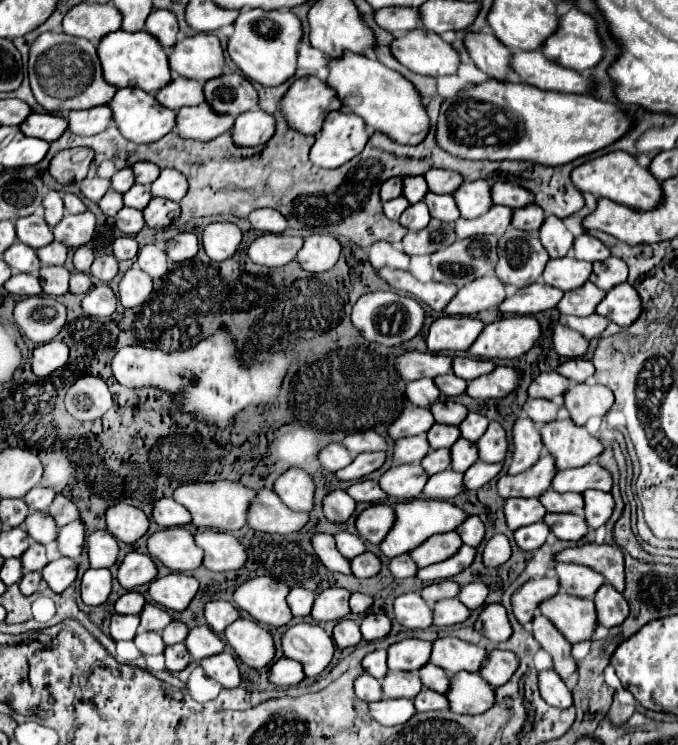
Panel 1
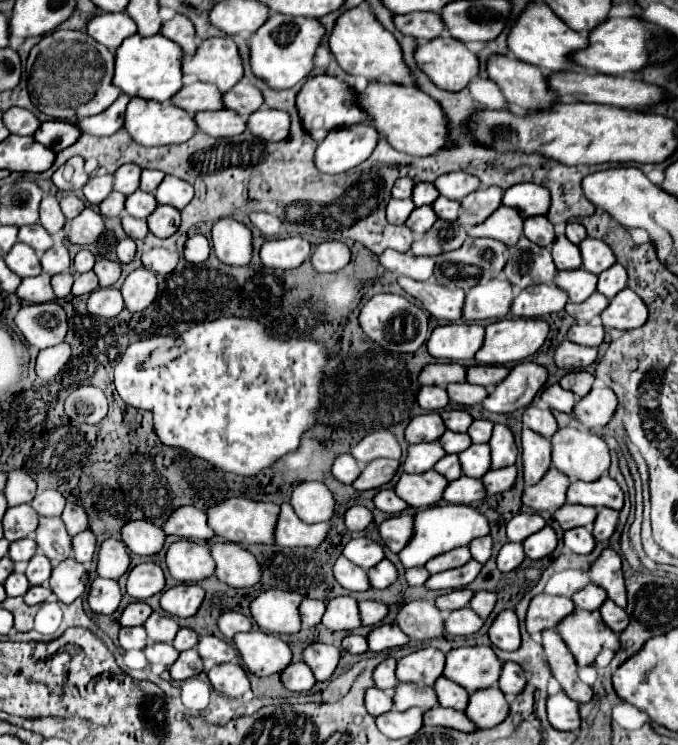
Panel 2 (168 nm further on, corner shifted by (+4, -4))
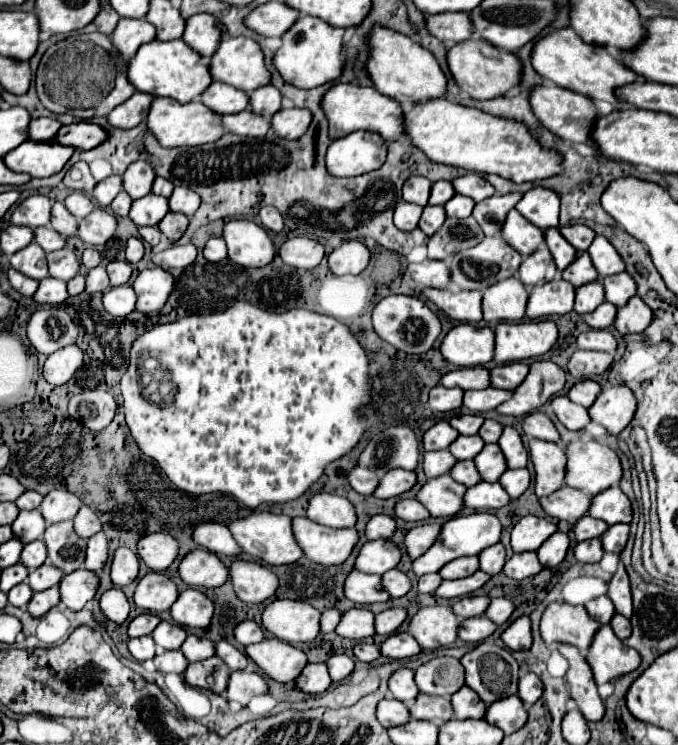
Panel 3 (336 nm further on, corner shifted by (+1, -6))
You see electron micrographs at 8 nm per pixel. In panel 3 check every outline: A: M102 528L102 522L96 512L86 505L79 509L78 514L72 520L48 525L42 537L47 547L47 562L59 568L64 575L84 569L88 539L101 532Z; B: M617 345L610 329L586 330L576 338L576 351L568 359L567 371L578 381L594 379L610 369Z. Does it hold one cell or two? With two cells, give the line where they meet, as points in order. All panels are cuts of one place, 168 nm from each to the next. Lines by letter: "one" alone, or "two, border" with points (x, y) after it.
A: two, border (72, 520), (74, 531), (87, 539)
B: two, border (576, 349), (607, 351), (612, 355)

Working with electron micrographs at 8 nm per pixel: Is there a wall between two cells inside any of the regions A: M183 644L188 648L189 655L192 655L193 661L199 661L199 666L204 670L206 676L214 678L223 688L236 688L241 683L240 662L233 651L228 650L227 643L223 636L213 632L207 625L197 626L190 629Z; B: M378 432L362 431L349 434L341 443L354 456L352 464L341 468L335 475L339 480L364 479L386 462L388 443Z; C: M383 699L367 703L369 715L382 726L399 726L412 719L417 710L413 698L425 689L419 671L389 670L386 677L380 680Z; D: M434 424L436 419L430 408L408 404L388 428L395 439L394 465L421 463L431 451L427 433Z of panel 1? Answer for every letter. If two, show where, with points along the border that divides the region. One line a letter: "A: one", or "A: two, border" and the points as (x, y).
A: two, border (227, 650), (203, 657), (199, 661)
B: two, border (385, 451), (364, 451), (354, 456)
C: two, border (383, 697), (407, 697), (412, 699)
D: two, border (426, 435), (416, 434), (399, 437), (395, 440)

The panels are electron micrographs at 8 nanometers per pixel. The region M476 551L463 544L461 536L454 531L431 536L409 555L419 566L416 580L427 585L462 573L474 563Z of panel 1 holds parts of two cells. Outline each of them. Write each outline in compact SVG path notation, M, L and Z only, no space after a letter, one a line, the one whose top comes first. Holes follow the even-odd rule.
M456 531L447 532L431 536L431 539L425 540L419 548L412 549L409 555L419 568L424 568L448 560L458 553L461 546L463 546L461 536Z
M463 544L457 554L449 557L448 560L439 564L431 564L431 566L419 568L416 580L422 580L420 584L432 584L441 580L451 579L466 570L474 563L476 558L476 548L472 548L467 544Z

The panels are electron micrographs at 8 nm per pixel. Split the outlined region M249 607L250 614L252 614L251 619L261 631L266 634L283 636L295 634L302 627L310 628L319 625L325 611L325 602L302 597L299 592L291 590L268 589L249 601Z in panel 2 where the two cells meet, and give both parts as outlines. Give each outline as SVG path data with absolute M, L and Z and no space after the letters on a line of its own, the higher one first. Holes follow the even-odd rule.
M268 589L249 601L255 625L273 635L295 634L302 629L298 609L303 597L291 590Z
M303 597L298 609L298 615L300 616L302 627L310 628L319 625L324 611L324 601Z

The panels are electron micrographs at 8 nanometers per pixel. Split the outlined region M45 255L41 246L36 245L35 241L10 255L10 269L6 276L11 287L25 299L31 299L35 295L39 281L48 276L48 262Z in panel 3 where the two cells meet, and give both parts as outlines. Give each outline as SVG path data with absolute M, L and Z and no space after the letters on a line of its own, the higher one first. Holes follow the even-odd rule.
M35 241L31 242L26 248L10 255L10 267L34 280L43 280L48 276L48 262L45 255L41 246L36 245Z
M10 267L6 273L11 287L17 291L19 295L23 295L25 299L31 299L39 286L39 281L25 276L22 272L17 272Z

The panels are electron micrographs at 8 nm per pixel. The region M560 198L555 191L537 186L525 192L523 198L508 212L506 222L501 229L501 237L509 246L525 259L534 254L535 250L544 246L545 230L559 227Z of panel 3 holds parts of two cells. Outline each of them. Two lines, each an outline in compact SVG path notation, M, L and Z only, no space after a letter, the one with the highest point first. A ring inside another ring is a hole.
M541 186L531 188L525 192L514 209L543 231L559 227L560 198L549 188Z
M511 209L501 229L501 237L525 259L544 246L545 233L535 224L528 222L517 209Z

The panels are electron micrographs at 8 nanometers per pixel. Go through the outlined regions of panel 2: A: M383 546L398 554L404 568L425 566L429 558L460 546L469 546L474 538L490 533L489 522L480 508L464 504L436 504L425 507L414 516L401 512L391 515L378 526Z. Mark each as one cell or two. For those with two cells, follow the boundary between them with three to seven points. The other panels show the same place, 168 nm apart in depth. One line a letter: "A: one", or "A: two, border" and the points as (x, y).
A: two, border (412, 516), (412, 532), (409, 540), (396, 552)

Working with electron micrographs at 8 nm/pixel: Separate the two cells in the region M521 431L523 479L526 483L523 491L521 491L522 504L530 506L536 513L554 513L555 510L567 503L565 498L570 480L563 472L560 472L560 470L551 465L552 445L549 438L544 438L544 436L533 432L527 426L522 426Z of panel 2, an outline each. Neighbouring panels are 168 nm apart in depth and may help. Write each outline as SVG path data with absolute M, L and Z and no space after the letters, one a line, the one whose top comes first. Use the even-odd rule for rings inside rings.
M522 426L521 431L523 479L526 485L532 485L550 469L552 445L549 438L544 438L527 426Z
M553 465L541 476L536 484L524 486L521 491L522 504L530 506L536 513L554 513L555 510L567 503L566 494L570 480L563 472Z

